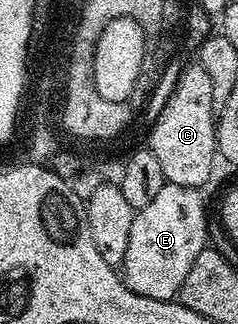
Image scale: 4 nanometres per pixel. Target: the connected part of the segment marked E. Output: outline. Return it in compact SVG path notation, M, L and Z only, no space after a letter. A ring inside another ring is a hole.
M165 183L163 190L159 190L158 196L148 206L134 211L131 242L123 265L123 279L132 292L160 300L172 300L180 293L183 278L187 278L187 270L191 270L191 262L195 262L199 250L207 247L208 240L205 239L209 236L209 220L205 217L205 200L201 195L198 189Z

